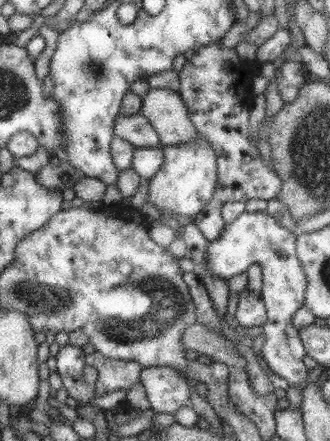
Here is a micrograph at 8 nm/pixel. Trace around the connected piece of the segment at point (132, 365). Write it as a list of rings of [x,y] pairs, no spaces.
[[[97,351],[85,355],[85,364],[97,371],[94,382],[96,397],[114,390],[127,390],[140,383],[139,373],[142,366],[134,360],[117,360],[101,356]]]

